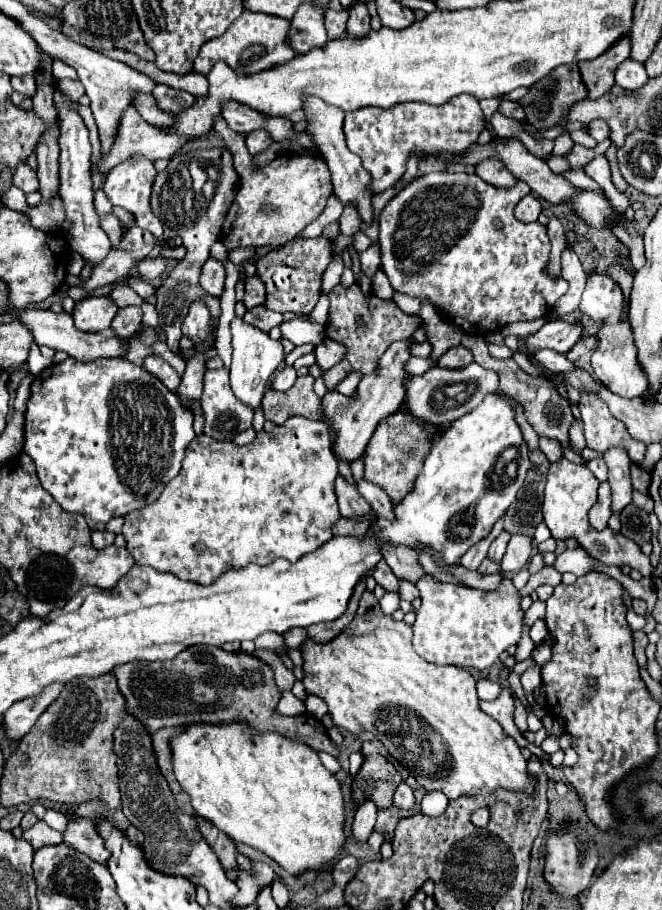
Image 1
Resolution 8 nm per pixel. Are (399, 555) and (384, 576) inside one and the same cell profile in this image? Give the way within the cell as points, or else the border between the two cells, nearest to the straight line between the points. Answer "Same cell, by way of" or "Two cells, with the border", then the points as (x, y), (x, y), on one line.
Two cells, with the border (383, 559), (388, 563), (388, 566), (390, 566), (390, 568), (394, 571), (395, 577), (398, 577), (399, 579)

